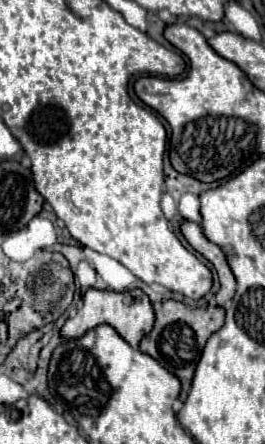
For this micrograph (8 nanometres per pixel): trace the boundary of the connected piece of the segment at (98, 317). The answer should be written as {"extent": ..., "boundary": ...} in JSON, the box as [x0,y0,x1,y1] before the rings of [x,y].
{"extent":[61,288,155,348],"boundary":[[[135,288],[135,290],[127,290],[127,292],[113,292],[113,290],[87,290],[83,296],[83,308],[79,308],[75,318],[69,318],[61,330],[63,338],[77,338],[83,336],[87,330],[99,326],[99,324],[109,324],[113,326],[133,348],[139,346],[139,340],[153,328],[155,322],[155,312],[151,306],[149,296]]]}

